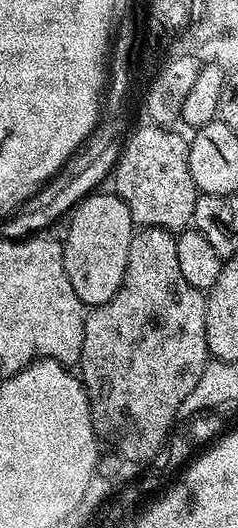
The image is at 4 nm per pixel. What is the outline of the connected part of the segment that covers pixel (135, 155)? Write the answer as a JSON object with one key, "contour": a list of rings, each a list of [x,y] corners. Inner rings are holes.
{"contour":[[[145,123],[142,129],[135,131],[133,129],[125,138],[125,145],[117,161],[121,167],[114,168],[118,172],[117,186],[119,189],[116,194],[123,199],[123,203],[127,203],[127,211],[131,211],[134,226],[180,231],[192,222],[199,190],[191,179],[189,141],[173,132],[177,131],[169,127]]]}

